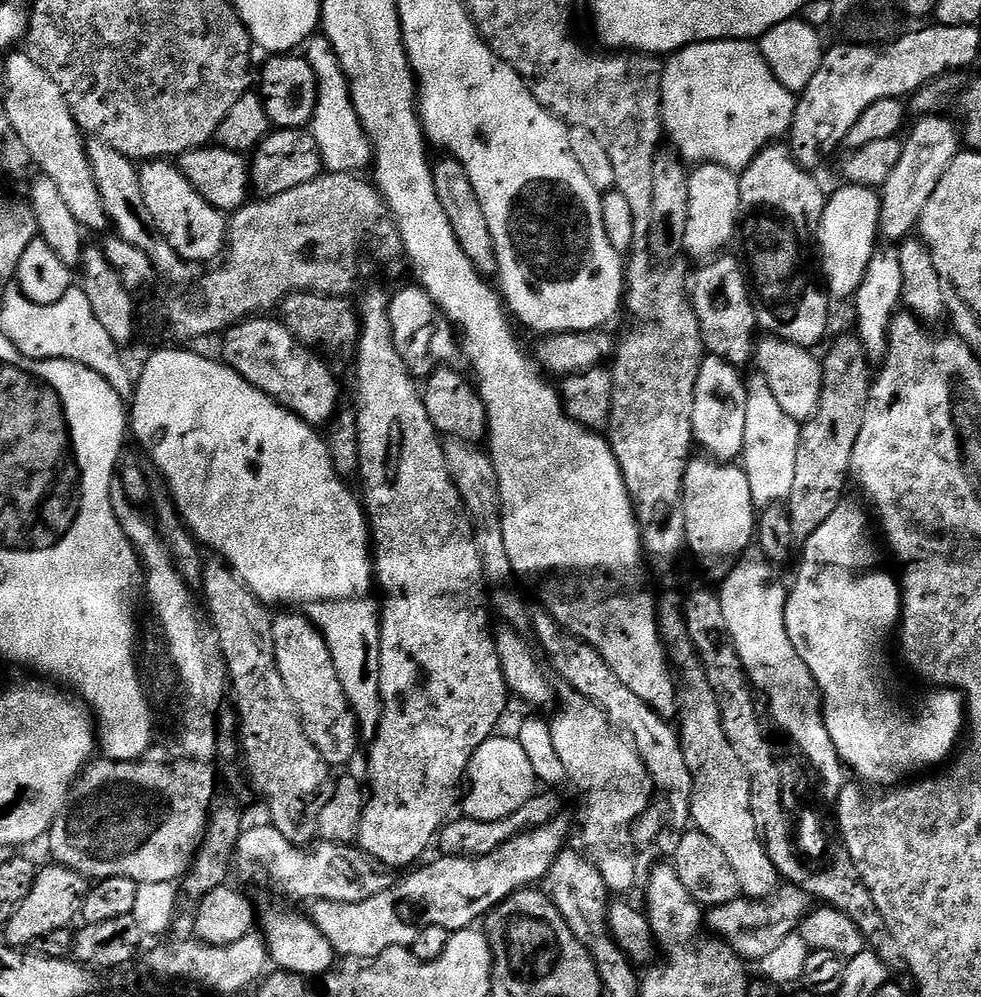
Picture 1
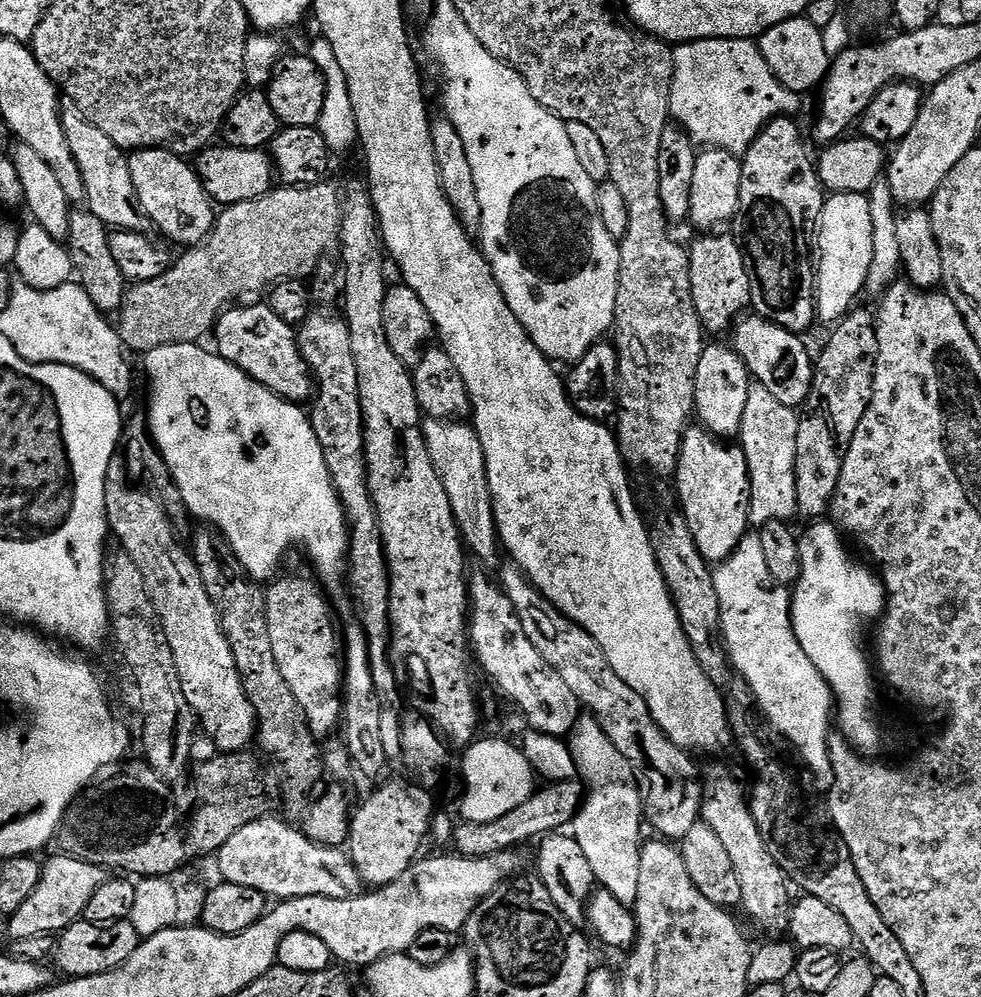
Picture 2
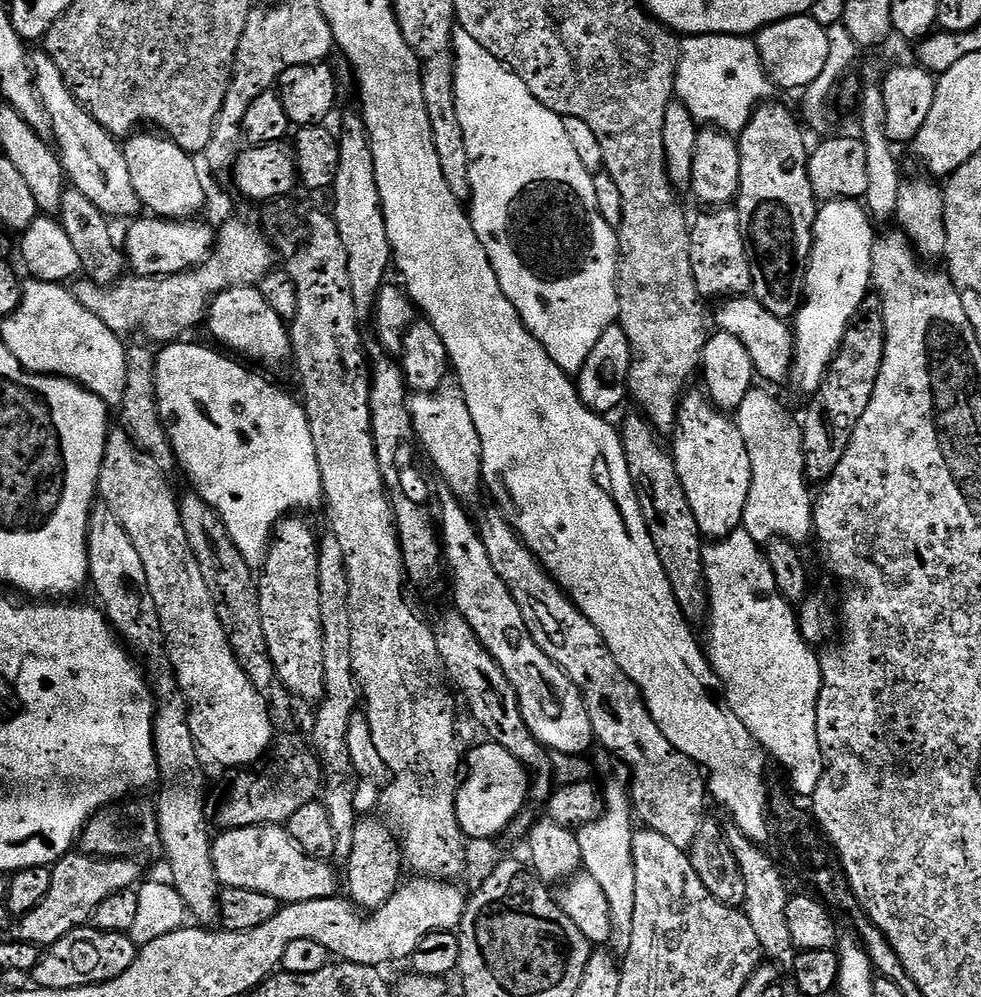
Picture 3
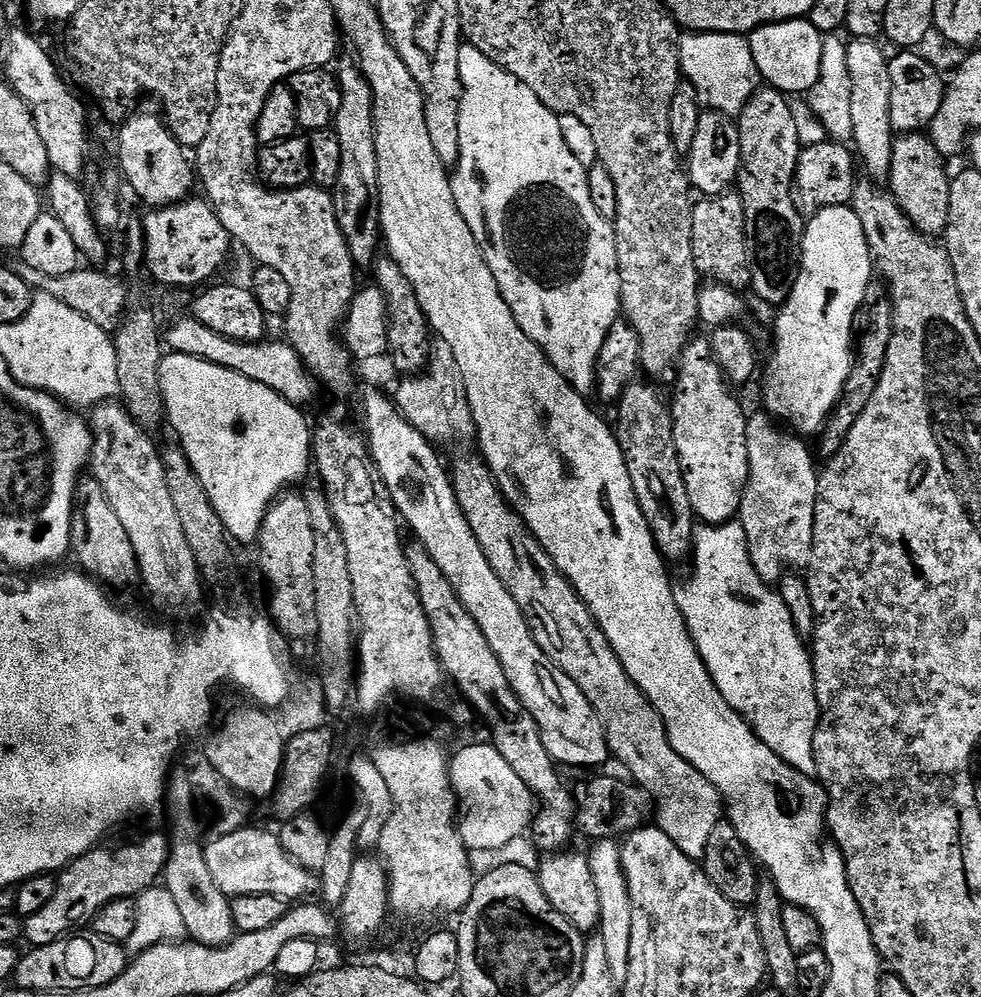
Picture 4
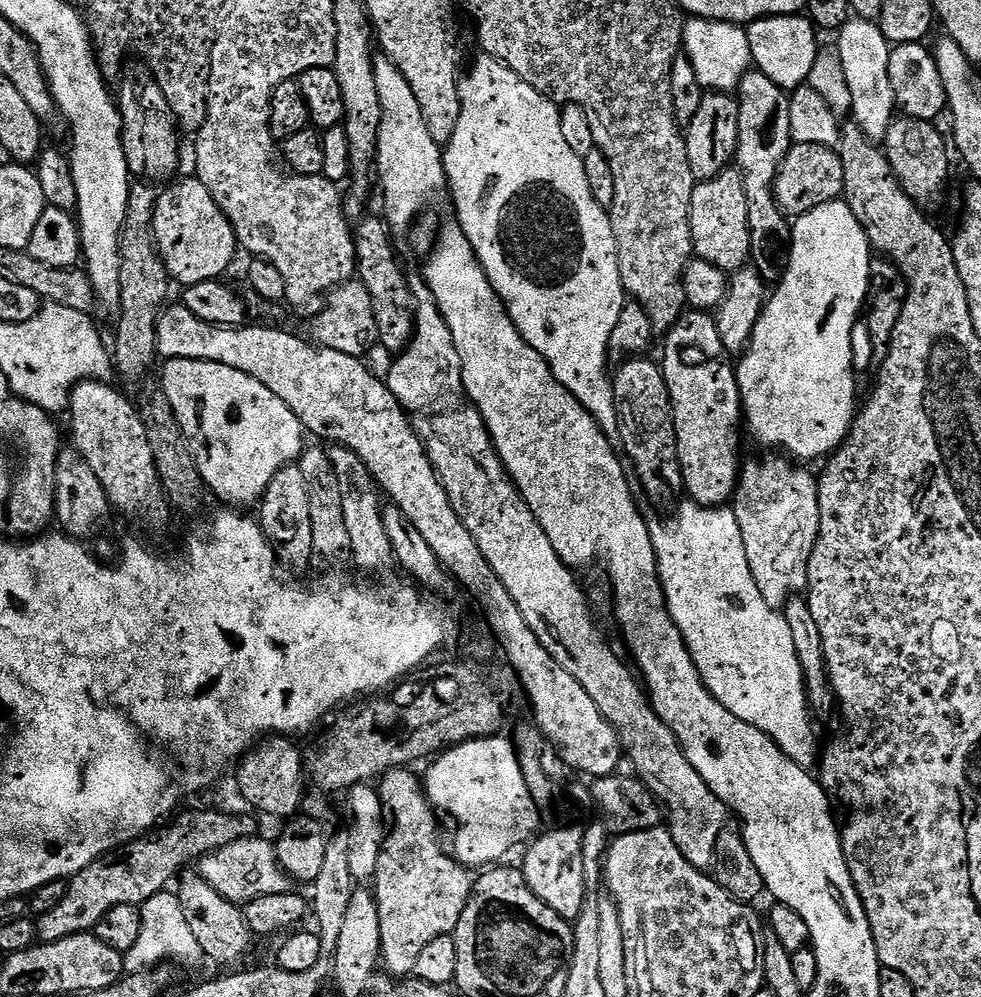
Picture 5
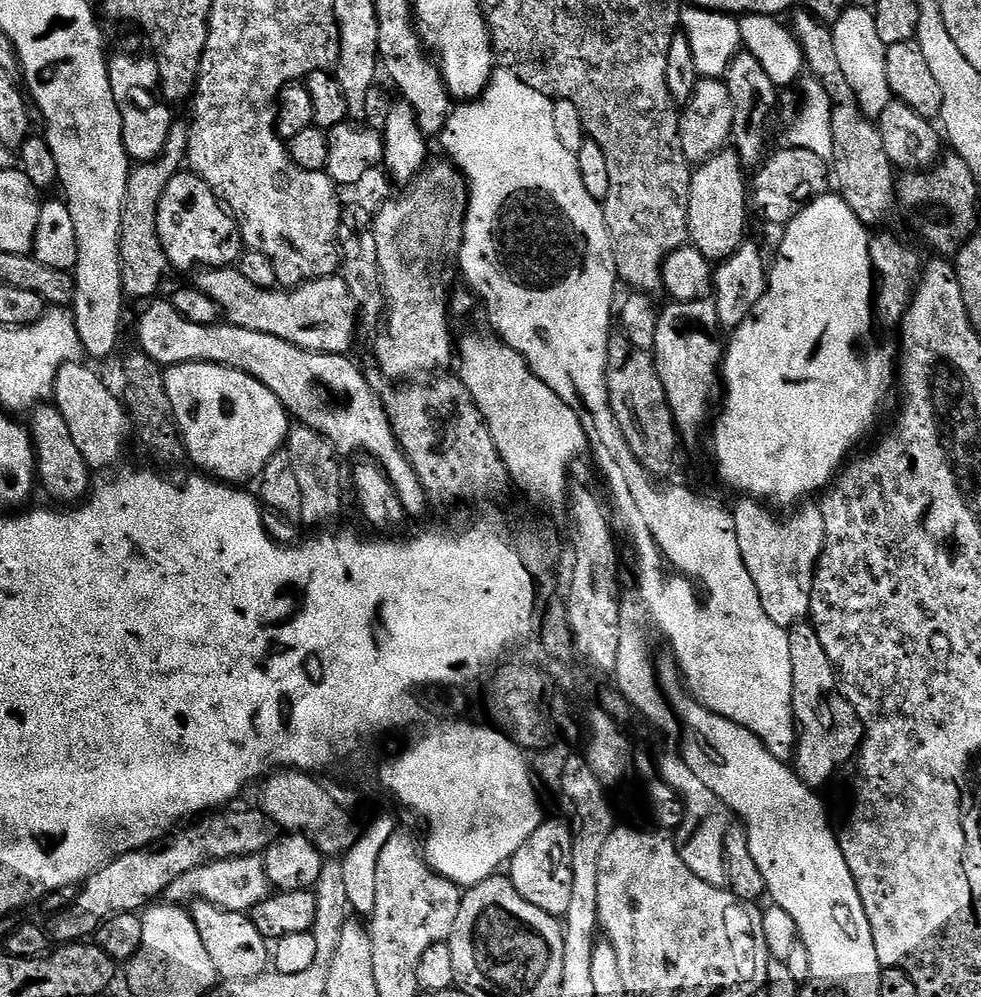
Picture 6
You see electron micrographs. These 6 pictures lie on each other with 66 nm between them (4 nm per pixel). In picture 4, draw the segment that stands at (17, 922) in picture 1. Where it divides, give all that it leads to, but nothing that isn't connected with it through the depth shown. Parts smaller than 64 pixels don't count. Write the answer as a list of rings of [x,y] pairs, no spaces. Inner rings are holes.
[[[152,832],[141,844],[124,844],[121,848],[97,846],[80,856],[56,876],[54,898],[23,921],[22,936],[34,948],[41,948],[55,940],[91,925],[94,914],[115,900],[130,900],[141,896],[147,888],[157,887],[168,861],[170,840],[167,835]]]

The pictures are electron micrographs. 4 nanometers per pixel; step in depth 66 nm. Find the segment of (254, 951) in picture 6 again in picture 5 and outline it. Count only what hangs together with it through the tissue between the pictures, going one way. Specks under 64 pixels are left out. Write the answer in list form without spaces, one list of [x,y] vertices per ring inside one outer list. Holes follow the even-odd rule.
[[[188,870],[179,877],[178,885],[175,889],[178,902],[182,906],[182,914],[186,917],[186,923],[190,926],[194,939],[197,940],[198,946],[202,946],[205,957],[216,964],[236,964],[248,951],[252,948],[254,937],[252,931],[246,926],[246,920],[241,905],[231,904],[226,898],[222,898],[222,894],[218,894],[218,890],[214,890],[214,886],[210,886],[200,877],[199,871]]]

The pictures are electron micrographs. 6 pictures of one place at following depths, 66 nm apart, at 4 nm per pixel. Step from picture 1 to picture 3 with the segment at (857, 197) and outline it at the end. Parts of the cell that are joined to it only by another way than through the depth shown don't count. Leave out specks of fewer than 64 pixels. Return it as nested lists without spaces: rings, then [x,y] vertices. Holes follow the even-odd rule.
[[[830,200],[817,211],[816,224],[812,228],[812,256],[808,259],[808,277],[804,280],[806,299],[801,303],[800,310],[794,317],[794,381],[796,380],[797,386],[802,391],[808,392],[807,394],[815,394],[820,388],[820,383],[824,380],[825,374],[828,373],[828,367],[832,364],[833,358],[836,357],[836,351],[840,349],[840,343],[846,334],[848,323],[854,318],[854,314],[863,302],[864,297],[869,295],[870,285],[872,284],[872,241],[874,239],[872,227],[874,227],[874,224],[866,211],[865,205],[854,200]]]

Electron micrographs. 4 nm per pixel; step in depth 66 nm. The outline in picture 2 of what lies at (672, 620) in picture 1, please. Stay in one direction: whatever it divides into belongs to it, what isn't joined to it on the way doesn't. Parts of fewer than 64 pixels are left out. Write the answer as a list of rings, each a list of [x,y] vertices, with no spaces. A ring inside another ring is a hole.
[[[712,768],[706,772],[703,786],[704,801],[700,807],[700,820],[706,826],[710,826],[714,834],[718,834],[722,847],[734,866],[734,874],[738,874],[738,883],[742,890],[739,907],[744,908],[745,914],[762,931],[769,932],[769,937],[776,938],[787,933],[790,876],[787,871],[784,873],[783,866],[776,861],[777,853],[770,847],[765,833],[761,832],[758,823],[755,822],[754,814],[749,808],[746,788],[744,792],[743,786],[724,768]]]

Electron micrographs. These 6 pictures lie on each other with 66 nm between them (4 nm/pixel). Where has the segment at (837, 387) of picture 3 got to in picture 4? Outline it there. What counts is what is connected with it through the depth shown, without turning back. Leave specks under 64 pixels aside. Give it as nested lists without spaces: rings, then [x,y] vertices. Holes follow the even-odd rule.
[[[874,278],[866,286],[866,294],[862,298],[860,308],[856,311],[854,328],[859,336],[854,344],[855,363],[852,366],[852,373],[848,375],[848,381],[844,384],[844,395],[841,396],[840,403],[832,411],[823,432],[818,436],[820,452],[824,458],[830,458],[834,454],[838,454],[838,450],[842,450],[854,422],[858,422],[858,414],[862,414],[866,402],[874,394],[876,380],[886,366],[886,350],[890,350],[893,326],[892,298],[888,294],[888,286],[883,280]],[[860,332],[864,333],[860,336]]]

